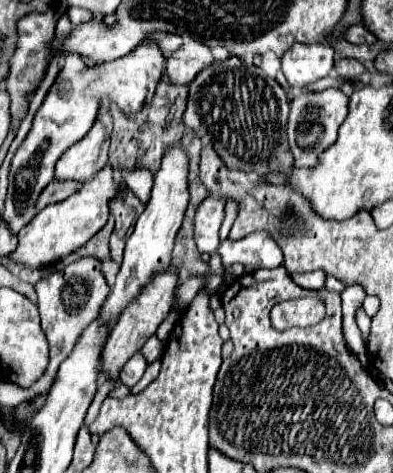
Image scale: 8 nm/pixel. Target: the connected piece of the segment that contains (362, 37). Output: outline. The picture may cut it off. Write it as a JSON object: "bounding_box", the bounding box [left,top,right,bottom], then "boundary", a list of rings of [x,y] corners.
{"bounding_box":[344,25,376,45],"boundary":[[[352,25],[352,27],[348,27],[344,31],[344,39],[350,41],[350,43],[354,43],[354,45],[360,45],[360,43],[372,45],[372,43],[376,43],[376,37],[368,29],[364,29],[364,25]]]}

